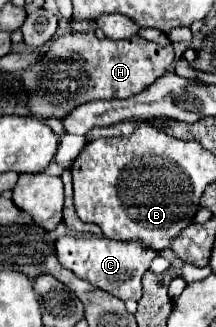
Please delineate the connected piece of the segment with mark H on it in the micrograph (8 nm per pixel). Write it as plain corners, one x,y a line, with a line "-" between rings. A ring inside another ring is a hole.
94,31
88,33
66,33
52,39
48,49
48,59
28,71
20,71
24,87
28,87
28,107
32,115
62,119
66,111
78,107
80,103
94,99
126,99
146,87
150,87
158,77
166,73
174,61
172,45
158,45
132,35
130,39
98,39

